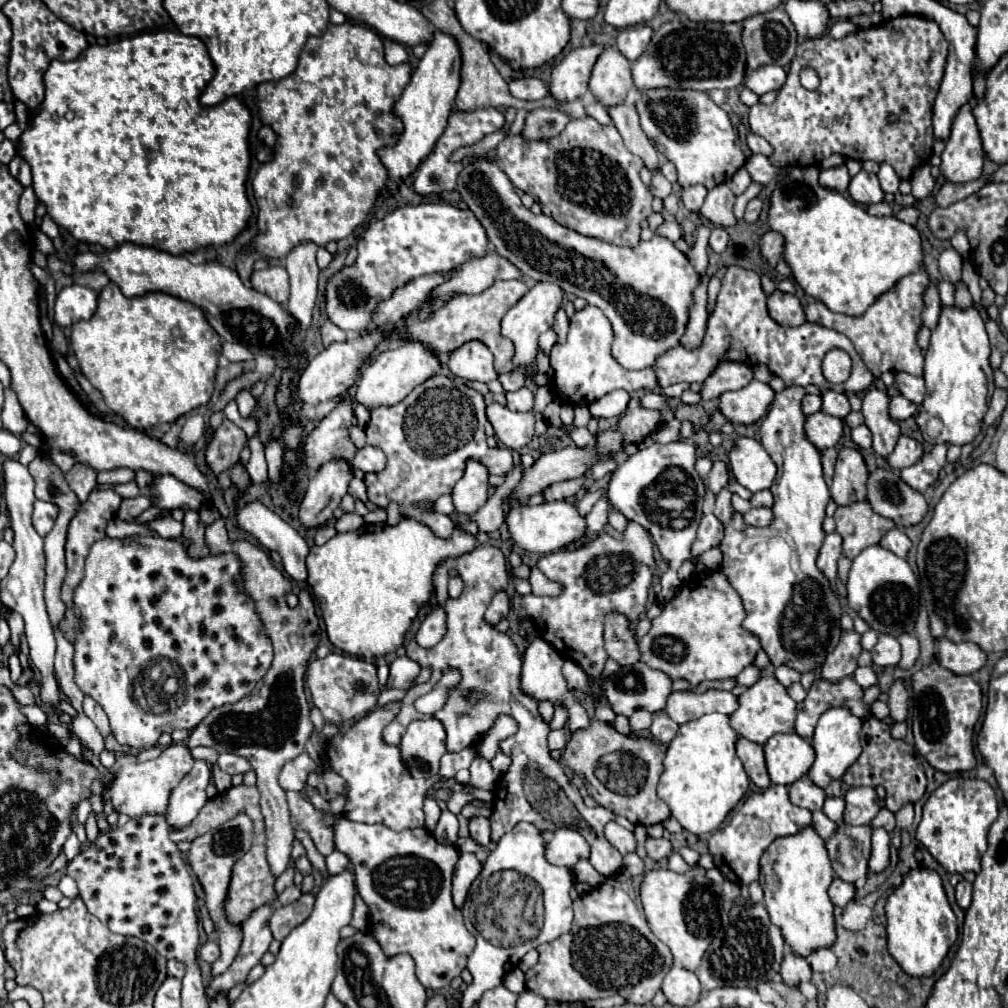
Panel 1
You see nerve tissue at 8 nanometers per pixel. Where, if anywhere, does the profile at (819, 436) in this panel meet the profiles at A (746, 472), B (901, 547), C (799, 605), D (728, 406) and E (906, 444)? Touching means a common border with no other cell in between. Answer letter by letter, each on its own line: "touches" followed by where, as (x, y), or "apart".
A: apart
B: apart
C: touches (808, 438)
D: apart
E: apart

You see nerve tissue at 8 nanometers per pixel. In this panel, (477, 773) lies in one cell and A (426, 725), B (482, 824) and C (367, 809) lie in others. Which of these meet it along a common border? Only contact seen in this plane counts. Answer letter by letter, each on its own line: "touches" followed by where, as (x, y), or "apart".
A: apart
B: apart
C: touches (472, 760)

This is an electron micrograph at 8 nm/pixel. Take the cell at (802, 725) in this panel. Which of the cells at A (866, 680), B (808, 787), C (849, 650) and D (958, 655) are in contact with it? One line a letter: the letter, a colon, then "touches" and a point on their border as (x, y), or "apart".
A: touches (856, 682)
B: apart
C: touches (834, 682)
D: apart

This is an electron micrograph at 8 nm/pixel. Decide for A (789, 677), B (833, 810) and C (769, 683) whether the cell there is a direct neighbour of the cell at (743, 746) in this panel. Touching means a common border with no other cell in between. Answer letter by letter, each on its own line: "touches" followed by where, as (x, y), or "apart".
A: apart
B: apart
C: touches (751, 741)

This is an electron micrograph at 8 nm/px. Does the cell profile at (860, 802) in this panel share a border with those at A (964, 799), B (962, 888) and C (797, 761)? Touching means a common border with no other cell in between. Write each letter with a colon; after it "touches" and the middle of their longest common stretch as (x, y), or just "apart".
A: apart
B: apart
C: apart

